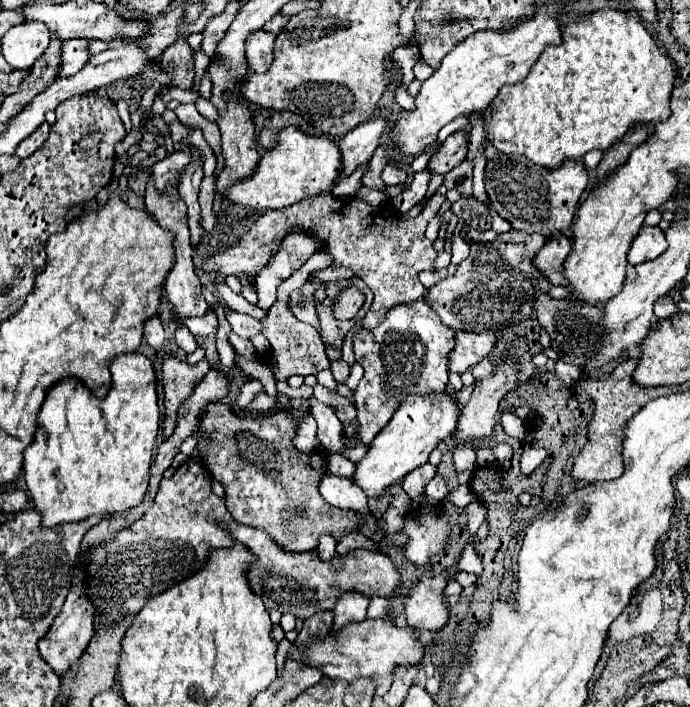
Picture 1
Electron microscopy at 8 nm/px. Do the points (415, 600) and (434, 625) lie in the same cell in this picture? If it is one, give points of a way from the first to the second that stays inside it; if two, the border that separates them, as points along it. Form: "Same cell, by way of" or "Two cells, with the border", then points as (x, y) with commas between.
Same cell, by way of (423, 612)

